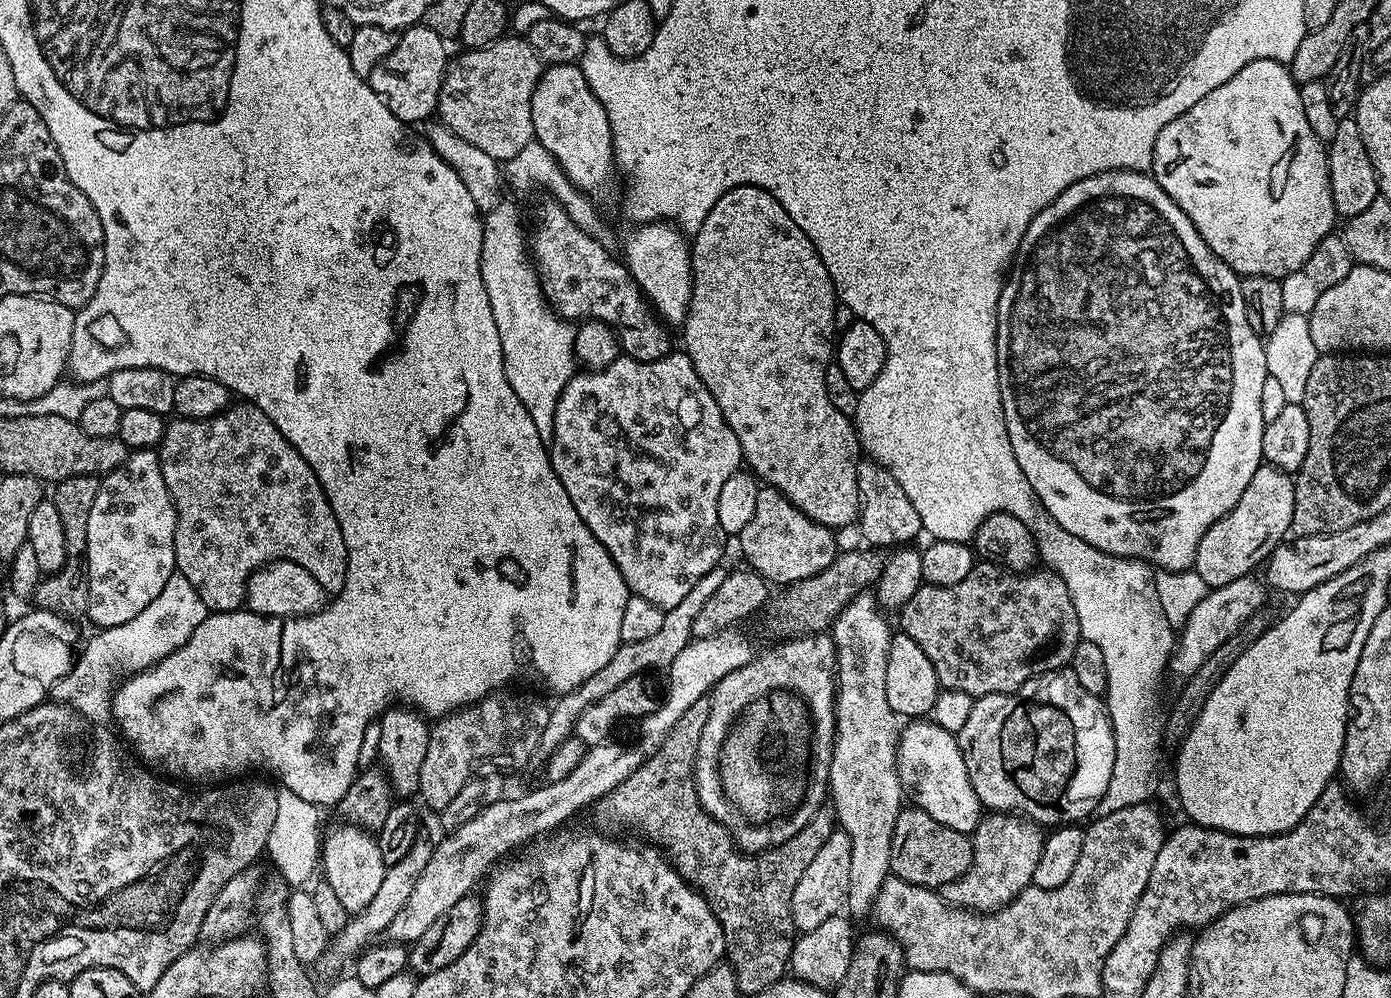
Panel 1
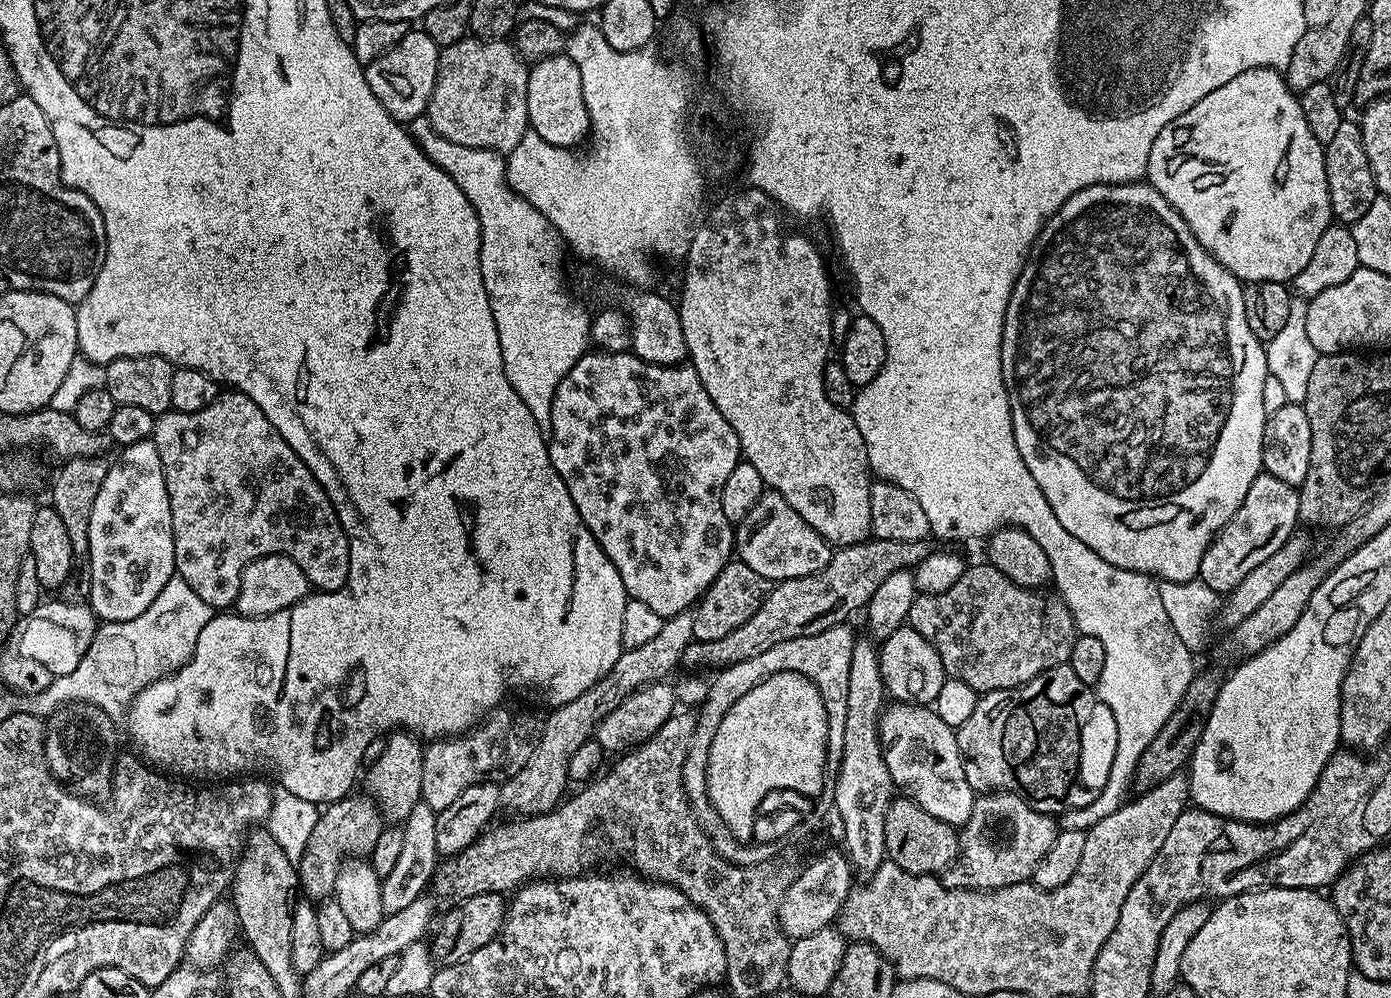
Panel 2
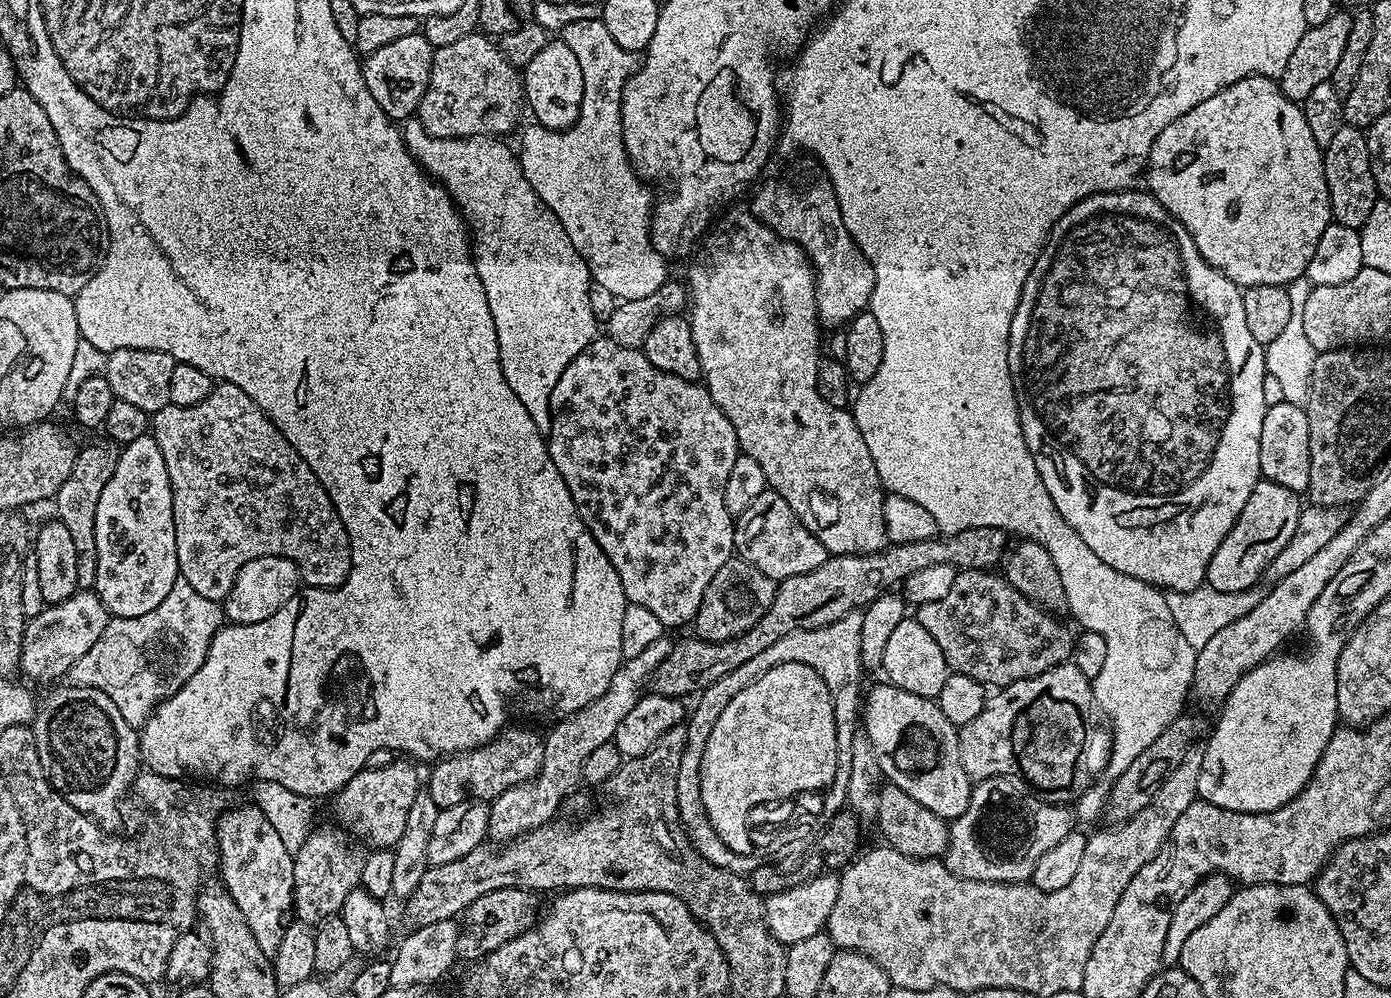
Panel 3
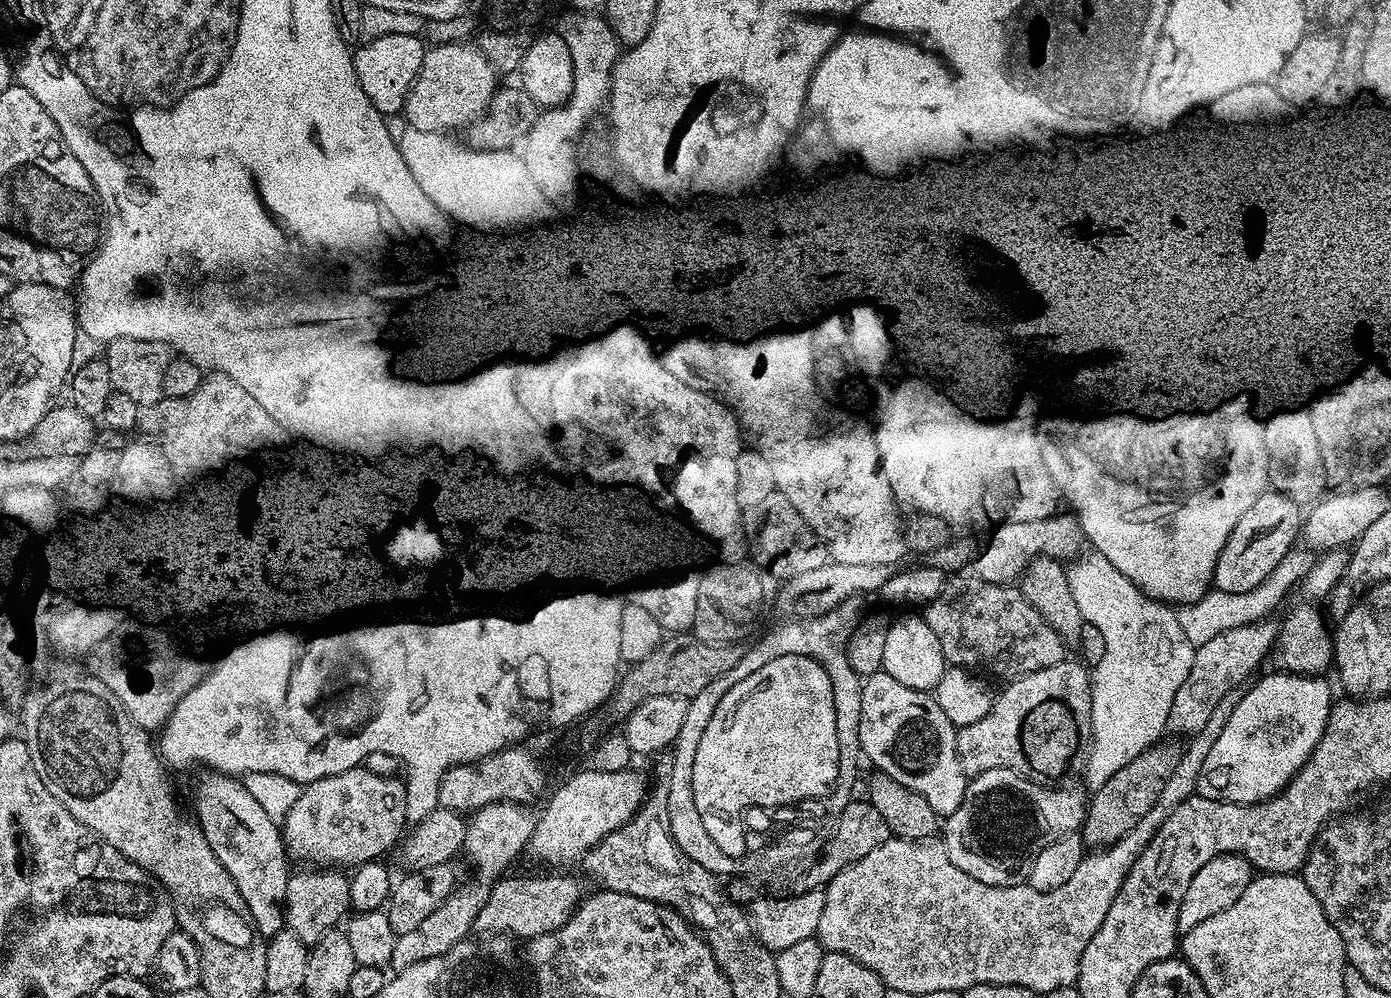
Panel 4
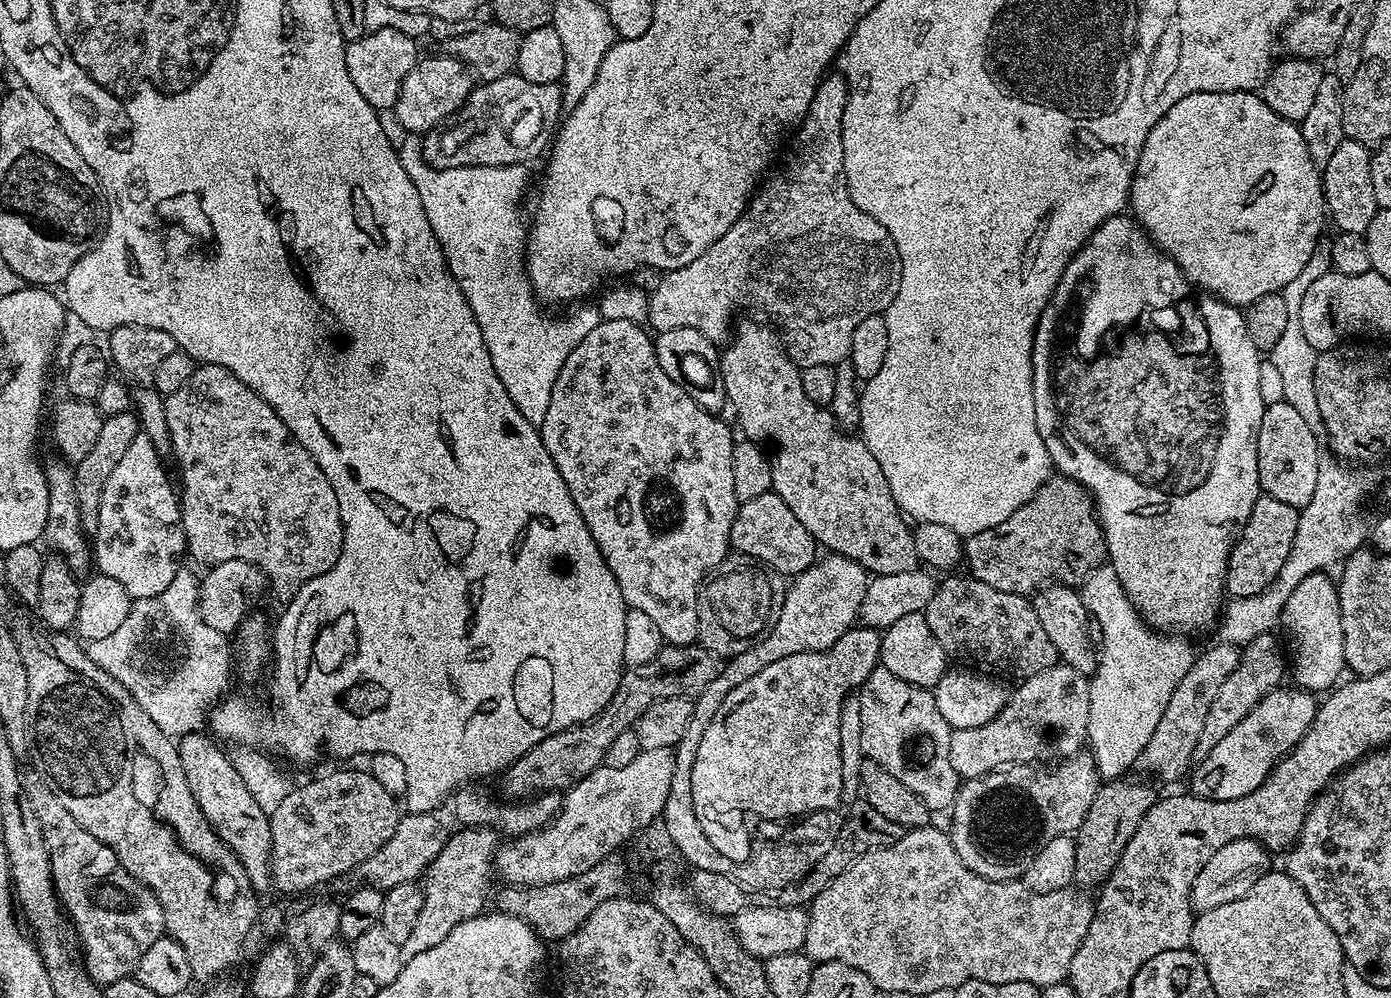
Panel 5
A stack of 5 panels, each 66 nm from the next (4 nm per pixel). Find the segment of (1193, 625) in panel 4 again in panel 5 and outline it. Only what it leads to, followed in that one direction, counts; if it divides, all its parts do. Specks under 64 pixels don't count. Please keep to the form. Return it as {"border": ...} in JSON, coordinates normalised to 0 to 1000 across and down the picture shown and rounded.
{"border":[[[950,456],[948,467],[948,487],[945,499],[938,509],[934,510],[933,531],[930,535],[930,547],[927,547],[927,559],[925,559],[919,579],[907,595],[899,595],[899,599],[886,599],[879,606],[876,621],[876,640],[881,645],[894,647],[898,645],[904,635],[914,633],[920,624],[920,616],[933,588],[933,583],[945,573],[955,571],[957,565],[963,566],[973,557],[977,549],[981,548],[985,537],[984,526],[972,521],[972,516],[981,501],[981,477],[974,468],[964,463],[960,456]]]}

